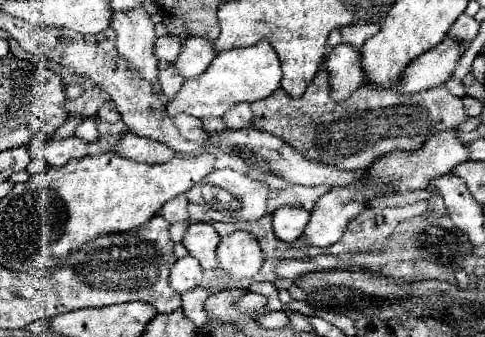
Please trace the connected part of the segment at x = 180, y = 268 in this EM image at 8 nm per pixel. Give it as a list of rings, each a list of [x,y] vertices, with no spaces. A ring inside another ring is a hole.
[[[188,255],[174,263],[172,273],[170,273],[170,285],[174,287],[174,291],[184,293],[186,289],[198,287],[200,283],[202,283],[202,267],[198,259]]]

